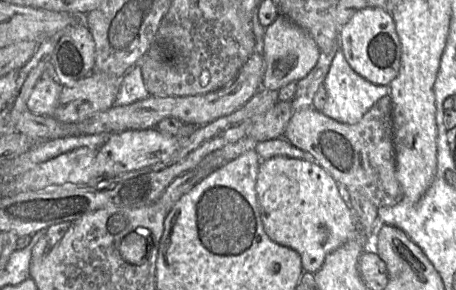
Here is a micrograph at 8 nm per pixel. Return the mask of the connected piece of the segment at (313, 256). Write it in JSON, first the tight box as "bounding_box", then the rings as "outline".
{"bounding_box":[257,156,356,274],"outline":[[[286,156],[260,160],[257,204],[267,236],[301,256],[304,272],[315,274],[326,256],[353,237],[356,217],[333,177],[318,163]]]}

